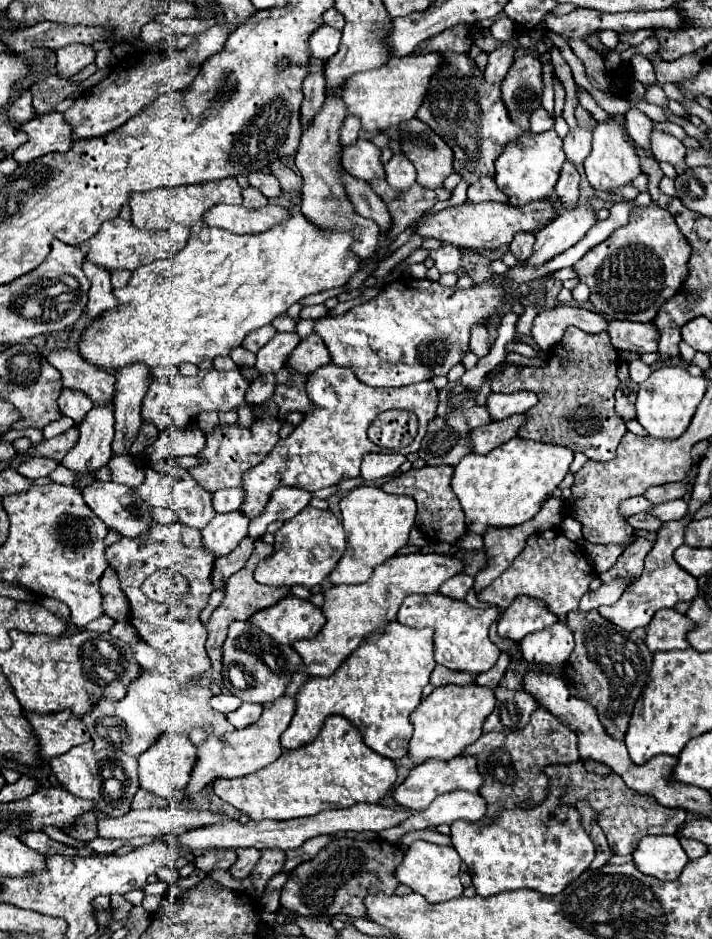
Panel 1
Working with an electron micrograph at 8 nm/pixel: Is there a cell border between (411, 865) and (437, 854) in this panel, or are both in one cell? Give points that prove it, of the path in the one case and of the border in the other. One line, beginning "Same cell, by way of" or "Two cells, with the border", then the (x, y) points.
Same cell, by way of (411, 859)

